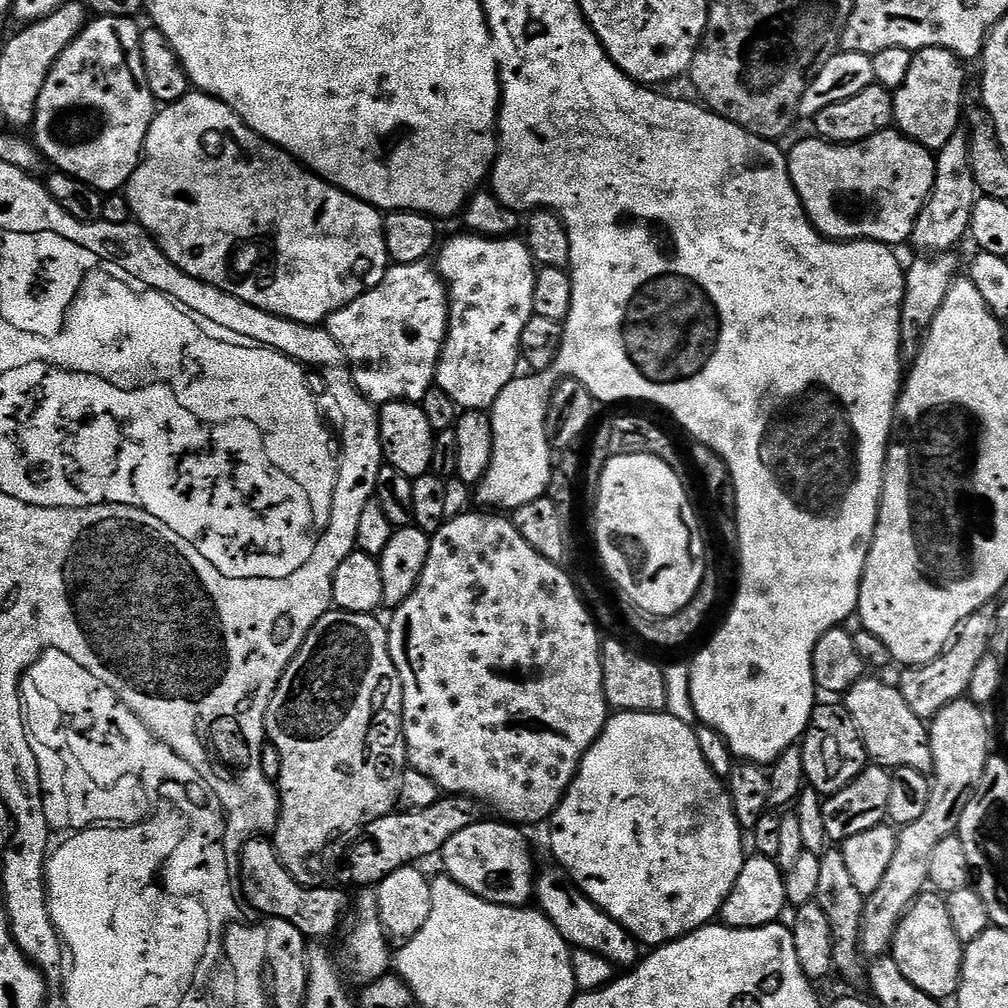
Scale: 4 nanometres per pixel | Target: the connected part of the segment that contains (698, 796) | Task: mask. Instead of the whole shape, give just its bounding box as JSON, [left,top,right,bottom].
[548,710,746,946]

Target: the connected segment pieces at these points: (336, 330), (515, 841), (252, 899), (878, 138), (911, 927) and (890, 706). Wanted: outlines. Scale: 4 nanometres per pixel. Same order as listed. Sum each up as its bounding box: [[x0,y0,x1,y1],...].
[[326,260,448,406],[442,818,536,908],[240,838,348,938],[787,130,935,246],[890,891,965,1001],[842,680,932,774]]

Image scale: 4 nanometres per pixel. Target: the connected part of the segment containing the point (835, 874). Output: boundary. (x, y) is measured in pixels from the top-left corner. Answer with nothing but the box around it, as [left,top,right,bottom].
[815,846,866,981]

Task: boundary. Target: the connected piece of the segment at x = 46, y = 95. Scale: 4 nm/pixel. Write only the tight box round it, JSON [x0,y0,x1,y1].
[30,16,158,194]

